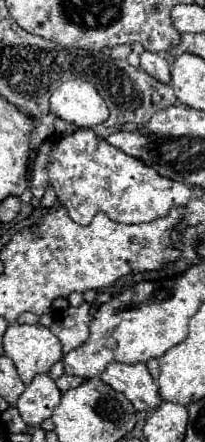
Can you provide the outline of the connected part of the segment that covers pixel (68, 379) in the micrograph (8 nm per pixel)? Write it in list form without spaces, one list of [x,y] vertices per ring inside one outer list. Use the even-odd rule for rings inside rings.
[[[63,374],[61,378],[57,378],[57,386],[59,386],[59,390],[61,390],[61,392],[67,392],[67,390],[71,390],[71,388],[77,388],[77,386],[81,386],[81,384],[83,384],[83,380],[81,380],[79,376]]]

